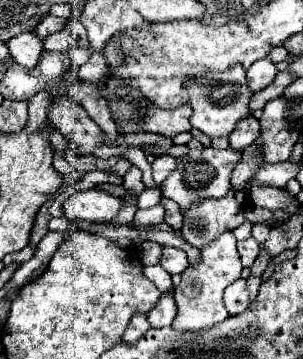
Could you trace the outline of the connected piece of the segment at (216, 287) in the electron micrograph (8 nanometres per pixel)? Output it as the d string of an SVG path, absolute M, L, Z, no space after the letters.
M232 231L222 233L212 245L208 245L206 249L200 251L202 261L196 269L188 267L182 273L182 281L180 285L174 289L174 299L178 305L178 313L176 319L172 323L172 327L176 331L204 331L210 329L218 323L222 323L228 317L228 311L222 303L222 293L224 289L234 283L236 279L240 279L242 273L242 263L238 257L238 249L236 249L236 237Z

